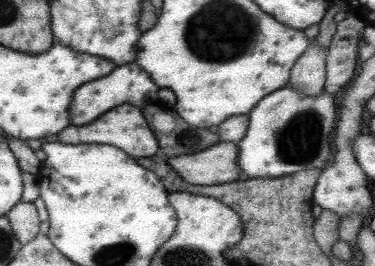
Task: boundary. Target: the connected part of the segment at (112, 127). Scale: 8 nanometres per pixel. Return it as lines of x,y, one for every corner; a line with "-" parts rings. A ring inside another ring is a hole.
129,104
115,106
113,110
100,114
99,118
87,126
67,126
65,130
61,130
61,133
57,134
56,142
61,142
61,144
111,144
133,158
147,158
157,152
157,142
147,126
141,110
135,106
129,106

